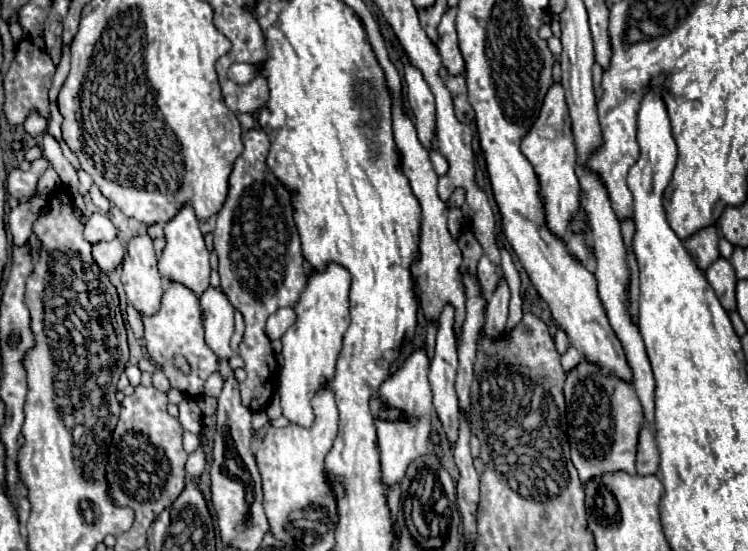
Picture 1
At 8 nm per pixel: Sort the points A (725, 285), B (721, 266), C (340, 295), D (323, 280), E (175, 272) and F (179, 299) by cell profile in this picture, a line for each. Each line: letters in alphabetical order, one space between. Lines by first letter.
A B
C D
E
F

